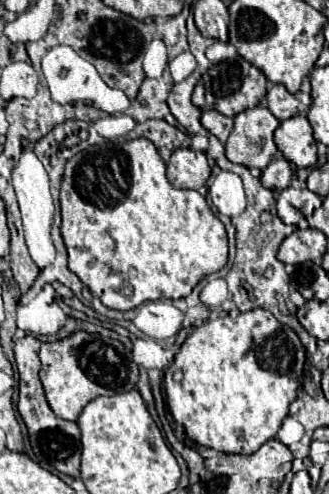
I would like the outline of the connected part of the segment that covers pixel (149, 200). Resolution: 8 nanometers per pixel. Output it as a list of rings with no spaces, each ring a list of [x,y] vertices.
[[[147,139],[113,141],[77,153],[67,161],[61,183],[61,235],[69,251],[69,269],[105,307],[129,311],[145,301],[181,299],[209,273],[227,263],[227,233],[197,191],[175,189],[165,177],[165,163]]]

